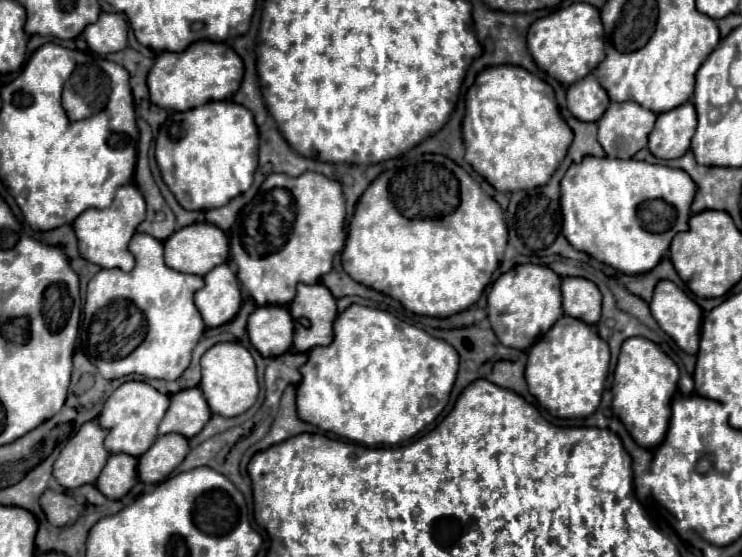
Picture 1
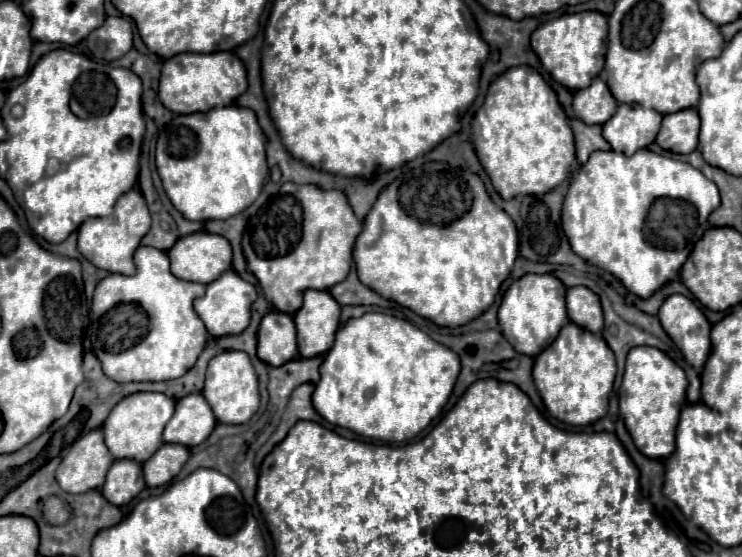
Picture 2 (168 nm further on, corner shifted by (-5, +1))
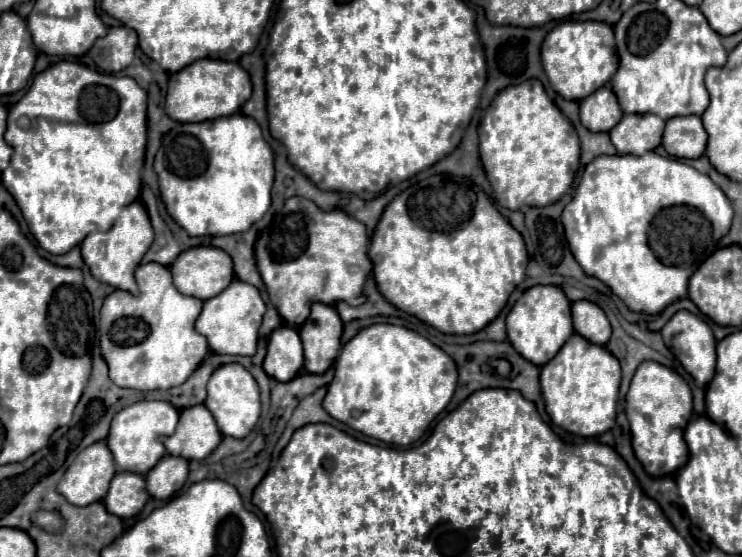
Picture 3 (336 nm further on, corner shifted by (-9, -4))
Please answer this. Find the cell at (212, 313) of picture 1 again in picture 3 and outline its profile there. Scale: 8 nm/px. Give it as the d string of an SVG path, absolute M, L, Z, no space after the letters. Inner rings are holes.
M234 279L220 295L206 299L200 317L196 319L196 331L208 339L208 345L214 353L228 355L254 355L258 341L258 327L266 305L260 297L260 291L240 279Z

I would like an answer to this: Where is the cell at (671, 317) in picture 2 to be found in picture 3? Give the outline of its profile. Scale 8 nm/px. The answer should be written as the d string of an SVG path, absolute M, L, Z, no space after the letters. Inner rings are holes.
M676 311L674 317L662 327L660 333L664 337L664 343L682 363L682 367L694 377L696 385L706 387L710 383L710 379L714 375L714 367L716 367L716 339L714 339L708 323L690 311Z

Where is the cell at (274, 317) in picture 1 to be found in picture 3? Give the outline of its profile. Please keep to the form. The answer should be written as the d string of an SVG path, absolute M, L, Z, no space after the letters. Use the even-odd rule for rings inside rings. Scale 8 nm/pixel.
M282 323L268 339L268 353L264 357L264 371L276 381L288 381L303 368L303 345L298 329Z

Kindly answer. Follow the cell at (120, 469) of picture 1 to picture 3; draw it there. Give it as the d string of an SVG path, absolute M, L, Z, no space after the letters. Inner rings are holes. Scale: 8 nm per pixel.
M118 471L110 483L110 491L104 499L104 505L108 513L128 519L142 511L146 499L148 499L148 491L144 477L130 471Z

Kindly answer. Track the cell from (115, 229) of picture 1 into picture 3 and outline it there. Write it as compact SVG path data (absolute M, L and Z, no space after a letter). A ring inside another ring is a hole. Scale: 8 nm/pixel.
M134 201L128 207L124 207L124 211L120 213L120 217L116 219L116 223L110 231L90 233L82 241L82 245L80 245L82 247L82 259L86 261L86 265L90 267L92 275L98 281L112 285L114 289L124 289L124 291L130 291L136 295L138 287L136 287L134 271L140 265L148 247L152 245L152 239L154 239L154 231L152 231L146 207L140 201Z

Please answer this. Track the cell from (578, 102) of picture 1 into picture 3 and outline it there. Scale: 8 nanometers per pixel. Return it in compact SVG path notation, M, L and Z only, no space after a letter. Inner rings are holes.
M602 87L580 101L580 121L590 131L610 131L622 119L622 109L612 89Z

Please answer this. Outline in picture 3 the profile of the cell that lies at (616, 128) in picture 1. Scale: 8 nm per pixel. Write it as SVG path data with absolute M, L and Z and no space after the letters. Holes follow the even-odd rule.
M624 115L610 131L610 139L620 155L644 155L660 145L664 125L658 115Z

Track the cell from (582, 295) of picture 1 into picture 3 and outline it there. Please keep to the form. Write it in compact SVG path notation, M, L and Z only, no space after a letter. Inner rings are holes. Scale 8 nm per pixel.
M574 301L572 303L572 321L574 331L584 335L584 339L606 345L610 339L610 323L606 313L592 301Z

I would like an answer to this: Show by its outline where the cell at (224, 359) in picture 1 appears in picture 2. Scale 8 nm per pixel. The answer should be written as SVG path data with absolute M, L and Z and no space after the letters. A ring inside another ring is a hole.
M226 350L214 356L208 362L208 372L206 372L206 384L202 390L206 402L212 406L212 412L216 414L216 420L222 424L246 424L254 412L258 410L260 404L260 394L258 394L258 378L254 372L254 366L248 358L246 352L234 352Z

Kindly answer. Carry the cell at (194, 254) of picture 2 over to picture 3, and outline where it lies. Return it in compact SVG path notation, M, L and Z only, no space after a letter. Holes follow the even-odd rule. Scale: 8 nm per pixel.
M192 247L176 257L170 265L174 287L202 301L218 295L234 279L232 257L218 247Z

